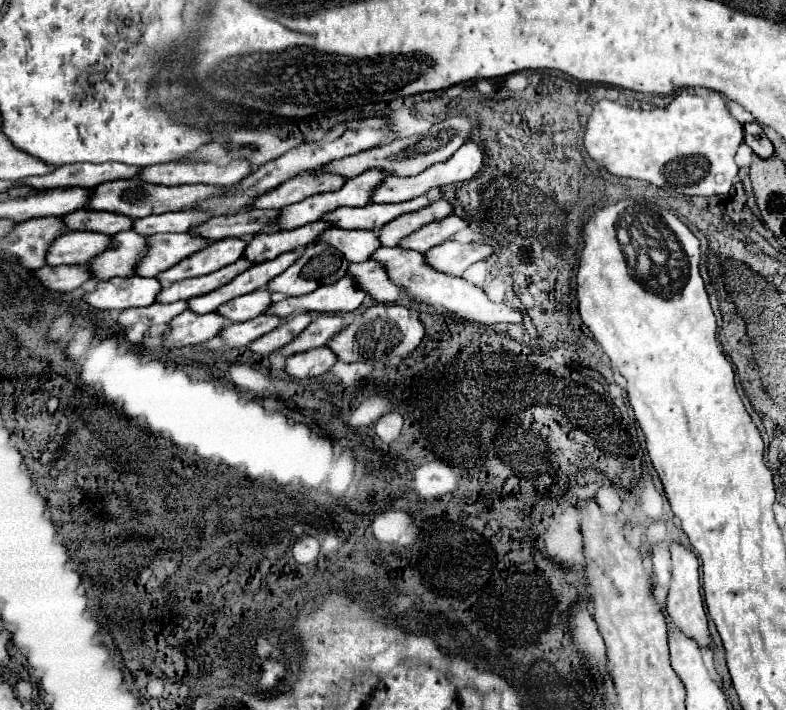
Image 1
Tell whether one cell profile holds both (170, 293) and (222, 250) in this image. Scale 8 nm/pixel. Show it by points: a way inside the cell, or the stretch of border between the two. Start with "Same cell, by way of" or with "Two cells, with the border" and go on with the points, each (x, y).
Two cells, with the border (162, 284), (170, 285), (186, 278), (190, 279), (211, 274), (216, 272), (216, 270), (221, 270), (224, 266), (237, 262), (242, 257)

